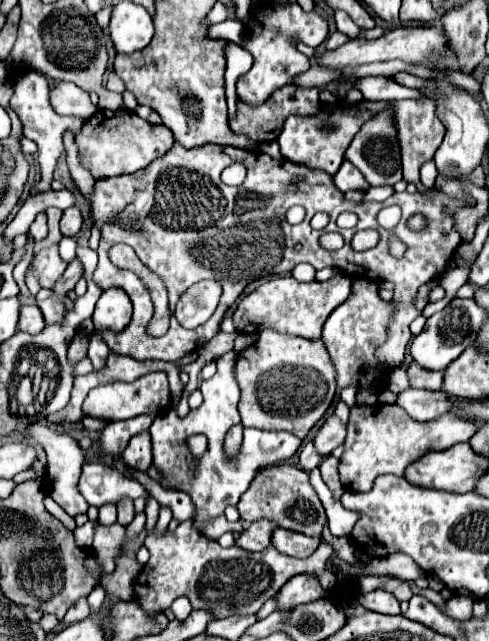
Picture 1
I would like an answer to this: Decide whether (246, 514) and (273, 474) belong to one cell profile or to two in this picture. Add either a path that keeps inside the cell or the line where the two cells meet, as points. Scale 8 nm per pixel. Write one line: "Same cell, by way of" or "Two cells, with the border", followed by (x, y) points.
Same cell, by way of (263, 496)

